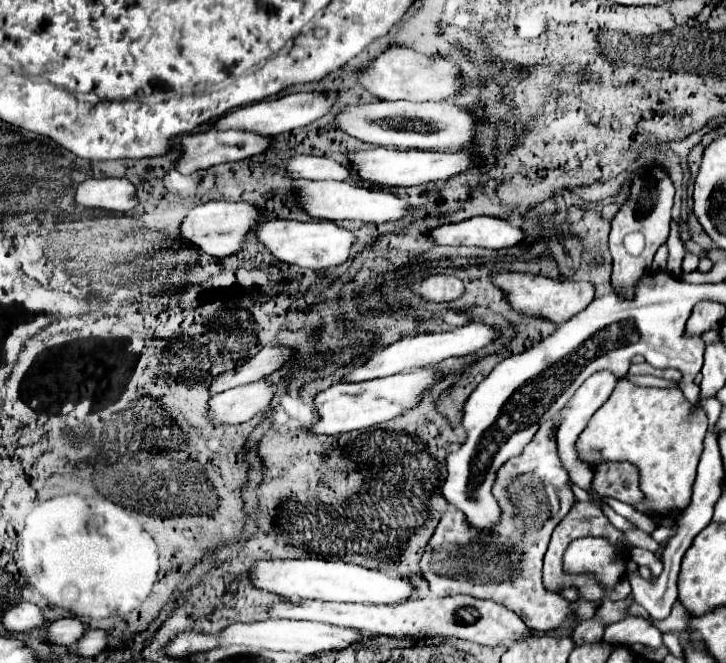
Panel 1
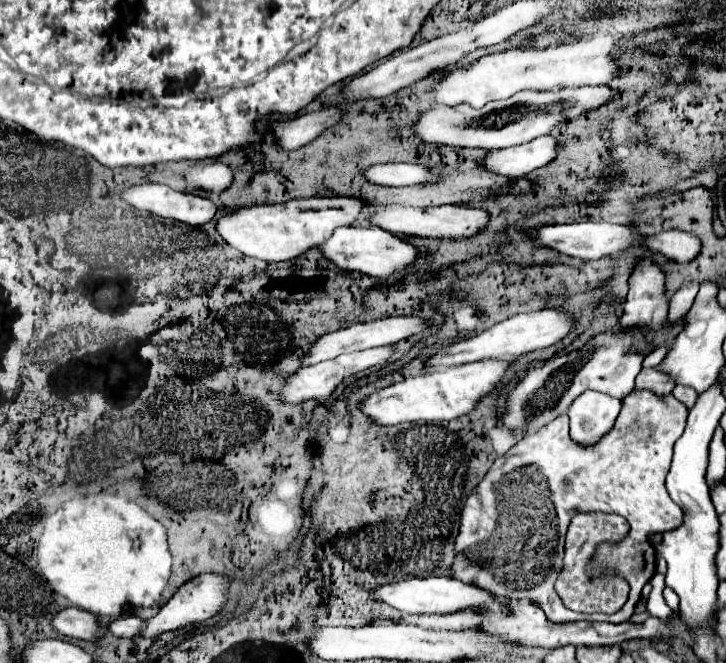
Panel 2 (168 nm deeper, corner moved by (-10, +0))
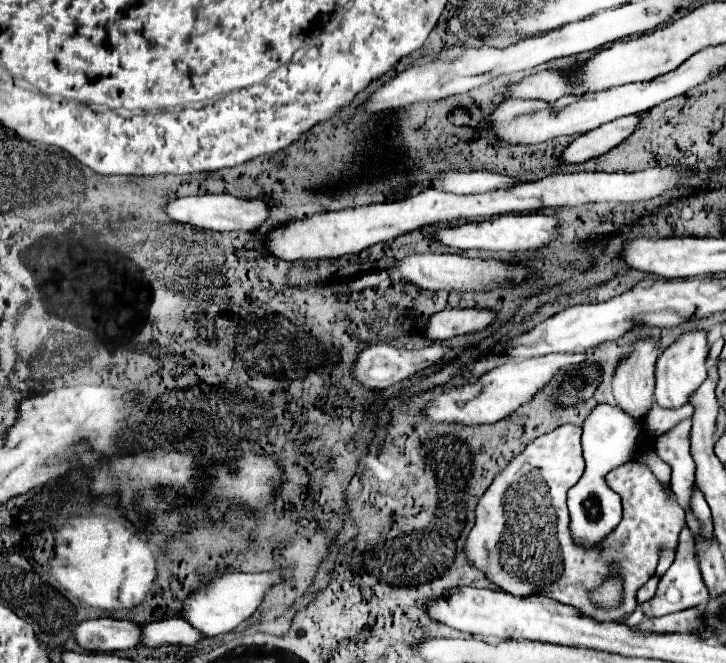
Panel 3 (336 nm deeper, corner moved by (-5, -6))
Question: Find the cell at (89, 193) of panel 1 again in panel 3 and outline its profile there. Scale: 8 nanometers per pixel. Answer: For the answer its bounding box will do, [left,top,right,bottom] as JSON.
[163,194,267,232]

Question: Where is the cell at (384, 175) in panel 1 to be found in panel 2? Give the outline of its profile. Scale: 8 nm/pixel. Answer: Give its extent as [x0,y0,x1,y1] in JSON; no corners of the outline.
[482,136,558,176]

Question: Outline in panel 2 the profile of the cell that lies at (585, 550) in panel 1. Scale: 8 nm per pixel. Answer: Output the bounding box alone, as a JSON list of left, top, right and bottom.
[454,390,688,622]

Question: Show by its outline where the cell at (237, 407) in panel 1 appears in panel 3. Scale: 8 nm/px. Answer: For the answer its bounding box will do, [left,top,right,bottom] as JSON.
[353,344,447,390]

